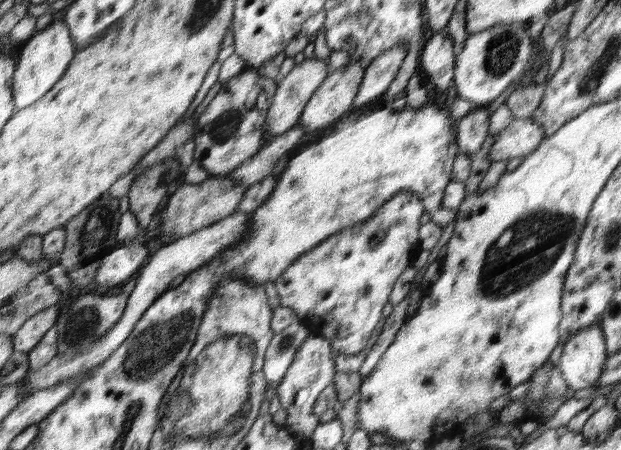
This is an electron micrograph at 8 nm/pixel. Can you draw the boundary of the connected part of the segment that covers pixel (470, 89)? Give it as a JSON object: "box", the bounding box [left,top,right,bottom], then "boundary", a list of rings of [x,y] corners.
{"box":[453,23,532,107],"boundary":[[[520,23],[497,24],[485,31],[469,34],[464,41],[464,46],[455,56],[453,84],[457,88],[458,96],[471,101],[475,107],[482,107],[482,102],[492,102],[506,88],[510,88],[516,78],[520,78],[524,74],[524,66],[530,63],[532,54],[528,30]]]}

